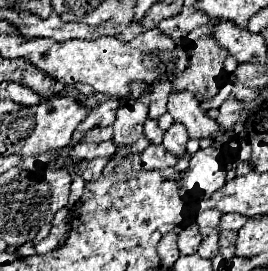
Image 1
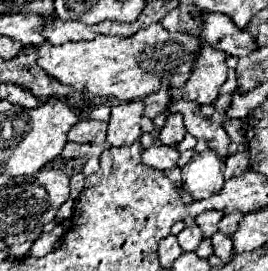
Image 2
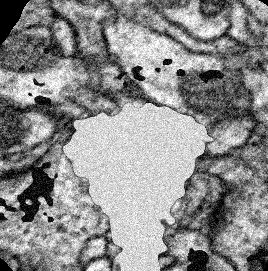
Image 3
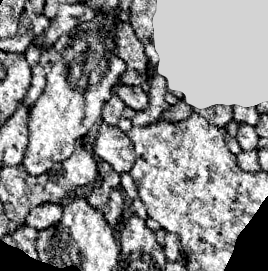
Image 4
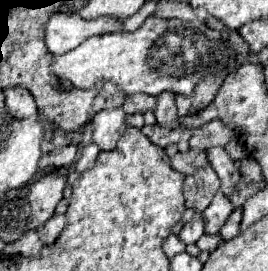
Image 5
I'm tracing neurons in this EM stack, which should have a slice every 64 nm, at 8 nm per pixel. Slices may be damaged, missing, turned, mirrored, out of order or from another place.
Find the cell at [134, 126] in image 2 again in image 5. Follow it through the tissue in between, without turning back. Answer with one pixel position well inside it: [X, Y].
[108, 126]

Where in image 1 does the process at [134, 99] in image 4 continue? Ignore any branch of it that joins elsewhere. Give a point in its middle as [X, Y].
[175, 139]

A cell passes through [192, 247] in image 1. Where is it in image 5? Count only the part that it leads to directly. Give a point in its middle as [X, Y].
[192, 231]

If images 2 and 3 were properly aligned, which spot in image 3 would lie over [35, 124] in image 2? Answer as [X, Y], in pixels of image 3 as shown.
[62, 67]

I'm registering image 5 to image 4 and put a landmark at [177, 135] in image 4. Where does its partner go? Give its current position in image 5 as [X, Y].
[156, 172]

